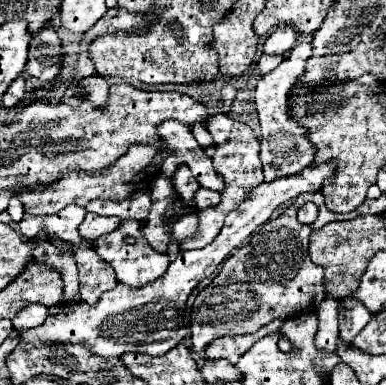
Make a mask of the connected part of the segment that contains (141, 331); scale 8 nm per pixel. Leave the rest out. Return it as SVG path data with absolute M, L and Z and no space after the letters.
M325 162L319 166L309 166L299 174L275 178L271 184L263 182L261 186L253 188L247 198L227 214L225 226L221 228L219 236L201 250L187 250L179 252L177 260L173 260L163 278L155 282L155 290L145 286L143 290L129 290L129 286L117 284L117 288L105 292L97 306L89 306L85 302L77 306L65 308L59 316L49 316L45 324L33 330L23 330L19 334L19 342L37 342L37 340L51 340L51 342L73 342L85 344L99 356L121 356L125 352L139 352L149 356L163 356L171 348L175 348L187 334L187 326L183 324L183 310L189 294L193 288L211 276L217 266L229 258L231 250L243 244L243 240L261 224L269 220L273 210L287 202L289 198L297 198L303 192L319 192L325 180L333 178L337 172L335 162Z

